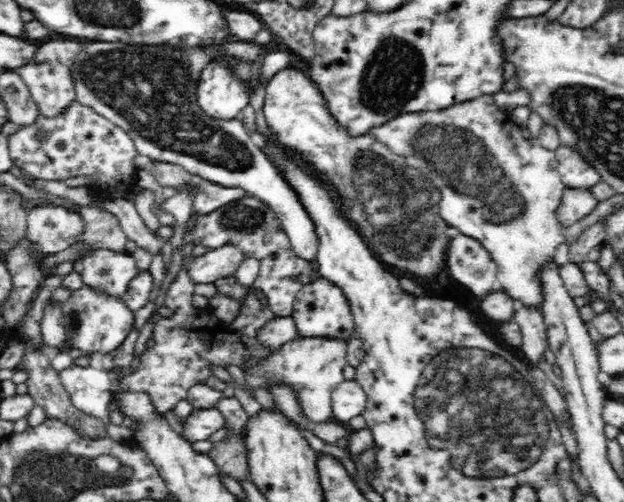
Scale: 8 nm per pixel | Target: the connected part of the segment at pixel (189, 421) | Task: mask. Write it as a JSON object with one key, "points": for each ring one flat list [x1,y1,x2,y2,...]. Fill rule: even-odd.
{"points":[[195,409,183,421,184,437,188,441,204,441,225,427,225,417,216,409]]}

